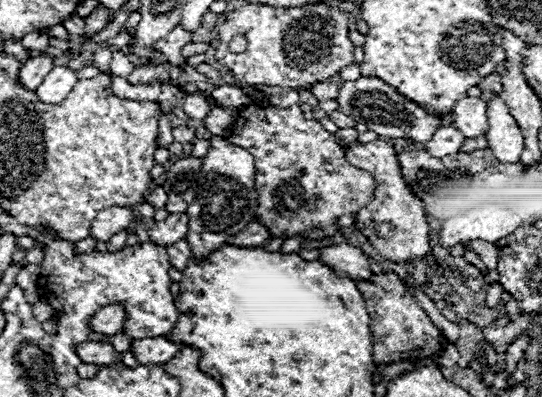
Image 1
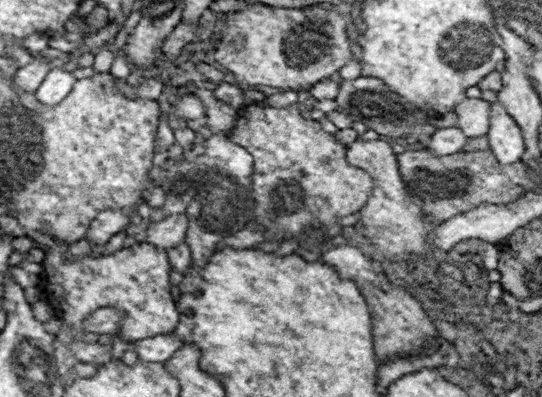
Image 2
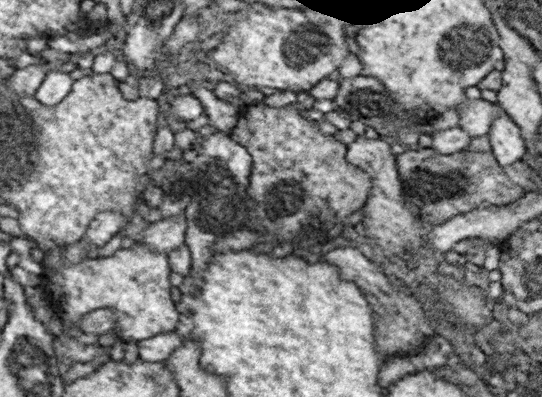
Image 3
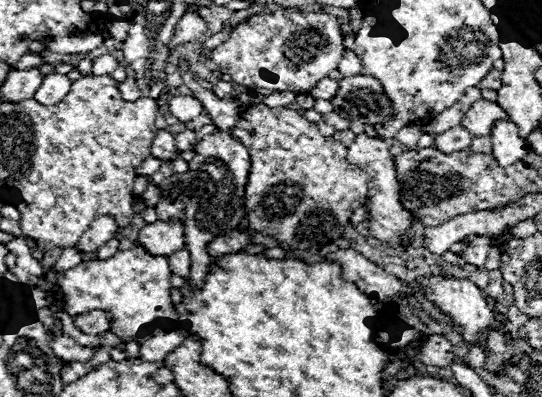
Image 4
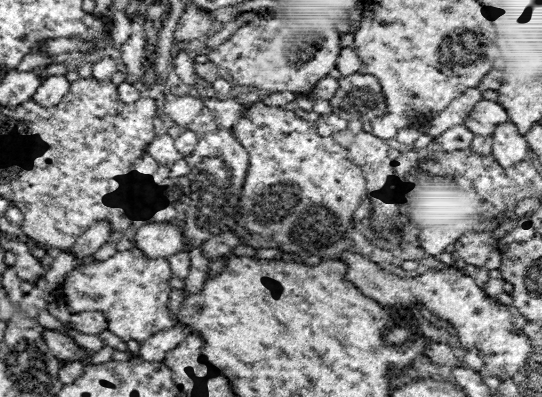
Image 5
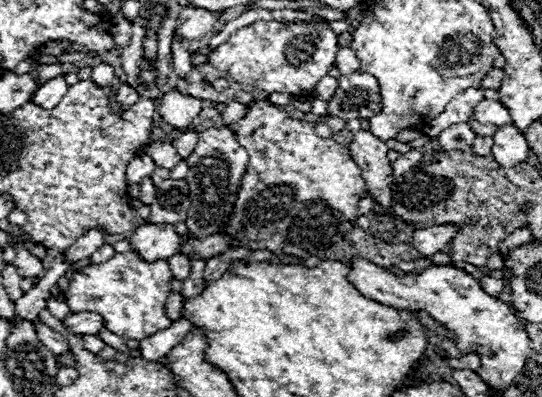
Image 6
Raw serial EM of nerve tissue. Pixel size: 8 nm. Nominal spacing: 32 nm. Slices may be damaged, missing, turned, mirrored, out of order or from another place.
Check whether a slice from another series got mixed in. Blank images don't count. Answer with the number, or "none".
none

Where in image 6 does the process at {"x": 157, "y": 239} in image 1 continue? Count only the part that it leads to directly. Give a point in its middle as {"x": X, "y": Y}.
{"x": 151, "y": 242}

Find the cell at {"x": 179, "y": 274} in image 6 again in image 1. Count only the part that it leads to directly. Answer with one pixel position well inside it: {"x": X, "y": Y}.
{"x": 180, "y": 255}

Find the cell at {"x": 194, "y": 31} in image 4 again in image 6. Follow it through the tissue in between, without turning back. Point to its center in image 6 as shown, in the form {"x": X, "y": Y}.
{"x": 194, "y": 24}

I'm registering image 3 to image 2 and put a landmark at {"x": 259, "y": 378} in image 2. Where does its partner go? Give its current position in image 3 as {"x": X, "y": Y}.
{"x": 259, "y": 378}

